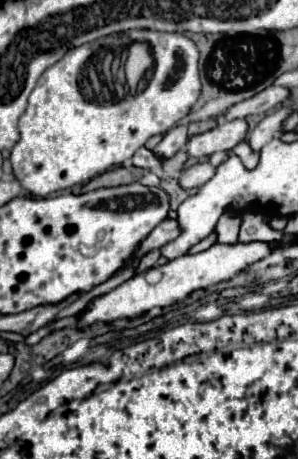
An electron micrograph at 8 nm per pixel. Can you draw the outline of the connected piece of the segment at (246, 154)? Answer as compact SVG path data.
M246 143L236 145L232 151L242 159L242 163L244 163L246 169L254 169L258 165L258 153L254 153Z

